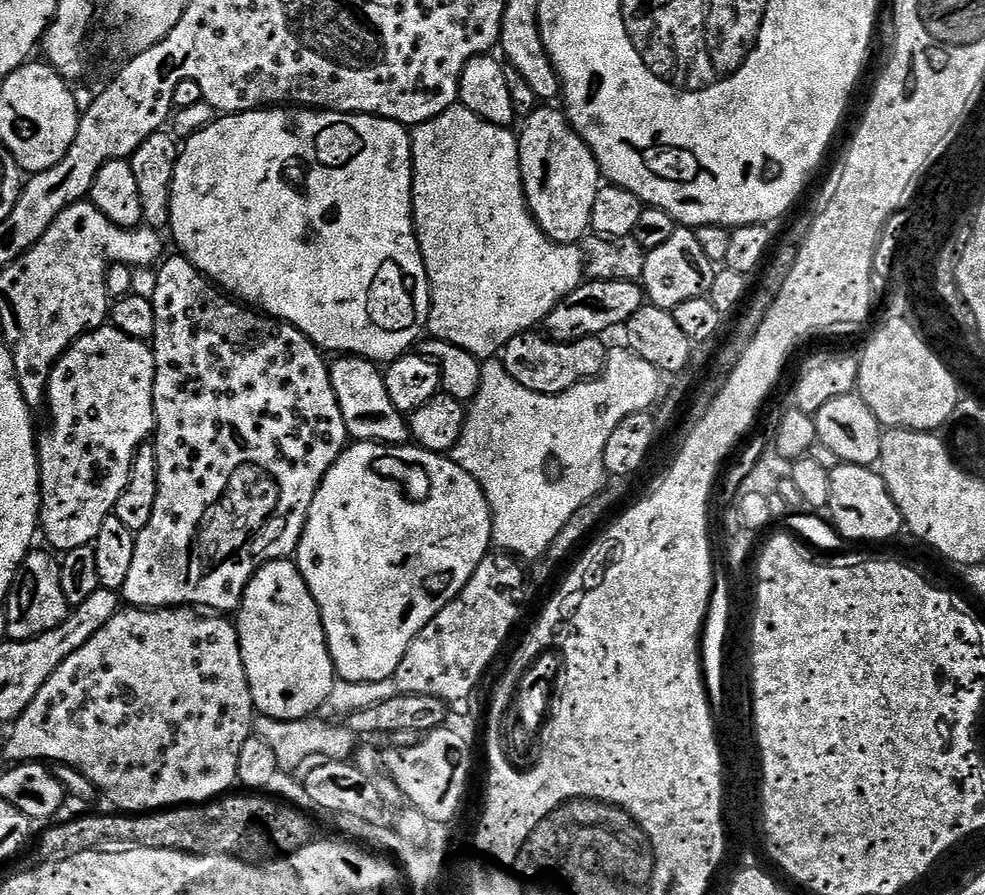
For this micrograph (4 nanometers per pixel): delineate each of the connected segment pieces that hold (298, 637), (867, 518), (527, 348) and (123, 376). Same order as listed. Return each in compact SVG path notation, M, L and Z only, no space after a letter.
M291 559L272 560L263 564L250 578L234 616L236 633L240 636L242 662L250 686L253 709L259 715L275 720L306 720L319 713L322 702L337 682L336 668L328 649L324 623L318 606L306 586L304 576Z
M845 464L834 466L830 472L830 502L827 511L830 515L831 523L845 541L848 540L892 540L899 534L900 528L905 527L902 514L886 486L883 476L875 467L867 464Z
M533 330L510 338L502 359L514 382L526 386L526 390L553 396L570 390L584 380L592 380L603 372L609 354L604 342L599 336L587 336L581 340L554 340L543 331Z
M105 326L93 328L91 332L85 332L69 346L61 355L60 360L52 368L48 375L48 399L46 401L46 413L48 412L48 429L41 431L38 436L38 451L40 453L40 522L42 536L48 539L47 547L63 554L75 548L87 548L93 540L98 538L98 530L102 522L116 511L118 498L122 498L122 490L126 490L128 479L132 473L132 463L136 457L136 451L156 431L156 415L154 414L154 374L156 363L151 347L145 341L135 340L126 334L122 334L117 328Z

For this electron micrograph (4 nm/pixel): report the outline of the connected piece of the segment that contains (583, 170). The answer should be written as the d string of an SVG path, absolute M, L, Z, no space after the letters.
M538 106L529 116L523 117L524 129L519 129L520 173L524 183L524 196L532 217L540 224L540 229L559 244L579 245L589 235L592 227L594 198L602 186L600 167L588 144L572 129L567 115L556 106Z

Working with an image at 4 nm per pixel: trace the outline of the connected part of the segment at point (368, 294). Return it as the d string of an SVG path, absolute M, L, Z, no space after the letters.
M292 106L224 114L213 119L211 124L187 137L180 148L172 179L171 232L180 247L177 249L213 284L239 298L245 305L255 306L261 313L292 324L325 353L336 352L332 354L391 362L405 355L411 349L408 347L412 343L413 347L428 327L432 288L428 284L426 266L420 253L416 225L412 222L412 137L405 125L393 120L383 120L380 116L358 116L354 112L297 110Z

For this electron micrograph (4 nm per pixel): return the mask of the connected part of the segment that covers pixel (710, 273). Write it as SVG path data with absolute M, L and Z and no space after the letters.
M687 226L676 227L674 235L665 244L650 250L647 254L646 270L642 270L639 283L651 307L671 310L682 306L682 302L690 302L690 298L711 293L717 269L710 262L710 258L706 258L693 229Z

